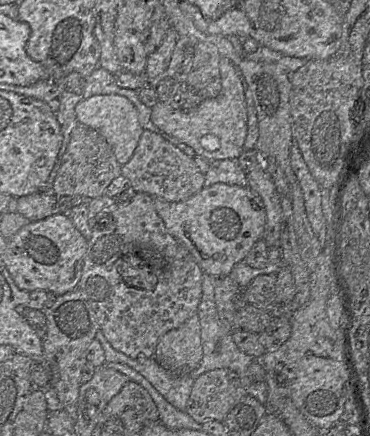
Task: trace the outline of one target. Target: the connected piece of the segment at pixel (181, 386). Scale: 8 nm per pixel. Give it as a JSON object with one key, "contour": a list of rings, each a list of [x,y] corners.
{"contour":[[[100,330],[95,339],[100,342],[104,350],[106,363],[122,363],[131,367],[145,377],[169,404],[185,412],[194,383],[190,374],[174,376],[165,371],[154,358],[129,357],[115,350]]]}

